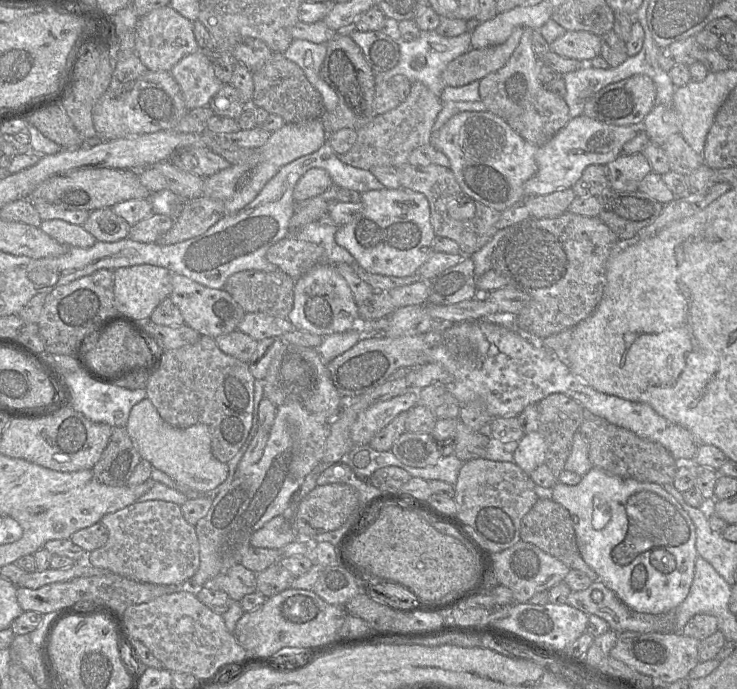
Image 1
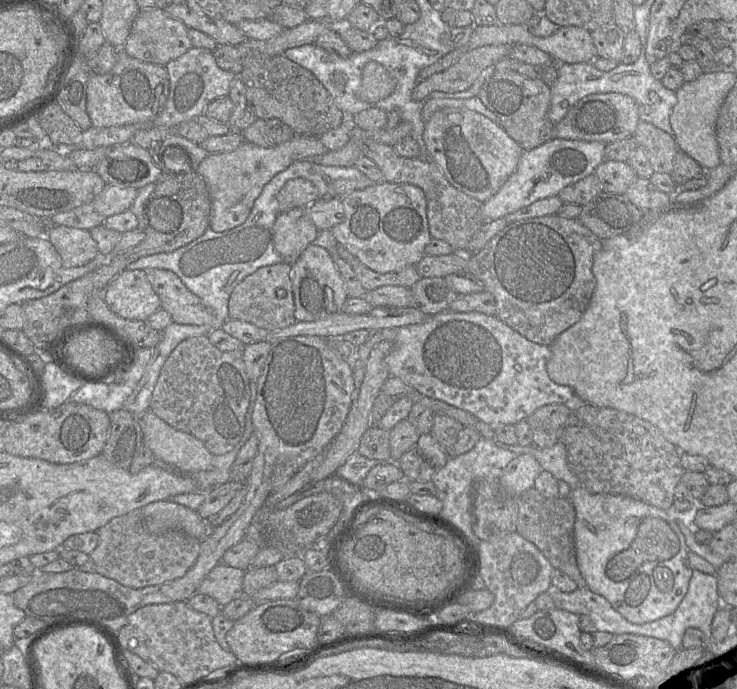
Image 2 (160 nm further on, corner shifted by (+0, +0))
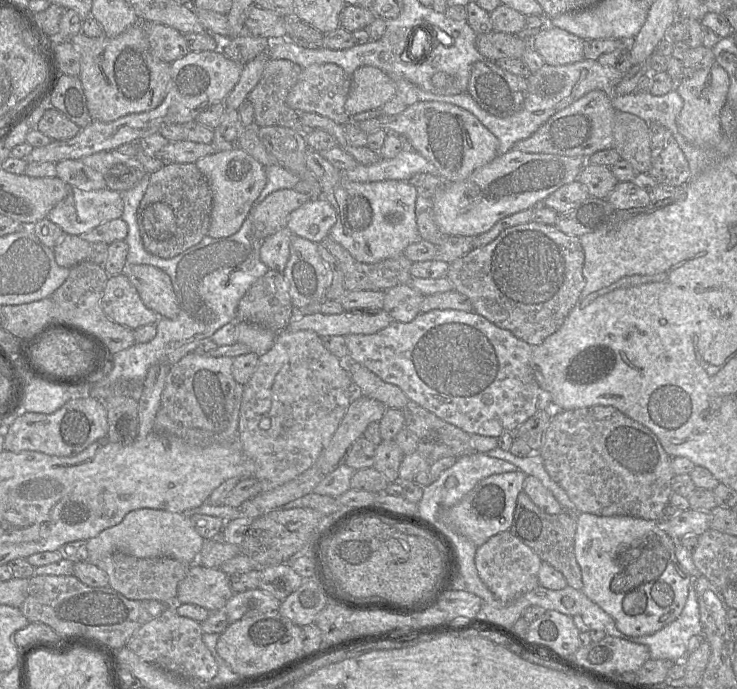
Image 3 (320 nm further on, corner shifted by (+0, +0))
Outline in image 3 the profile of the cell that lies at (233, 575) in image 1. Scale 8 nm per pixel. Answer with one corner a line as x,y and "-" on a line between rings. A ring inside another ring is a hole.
194,563
178,584
176,603
195,604
215,611
222,609
233,595
229,575
219,568

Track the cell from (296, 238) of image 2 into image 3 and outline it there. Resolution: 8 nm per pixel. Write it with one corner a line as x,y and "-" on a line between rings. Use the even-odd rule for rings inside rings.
283,227
262,241
260,260
270,270
283,272
290,256
290,240
293,233

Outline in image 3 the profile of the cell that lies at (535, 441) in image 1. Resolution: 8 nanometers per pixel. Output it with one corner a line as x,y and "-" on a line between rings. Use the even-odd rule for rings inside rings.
519,470
491,475
481,480
457,504
440,509
440,521
471,540
476,547
492,536
509,530
519,493
523,490
526,474

